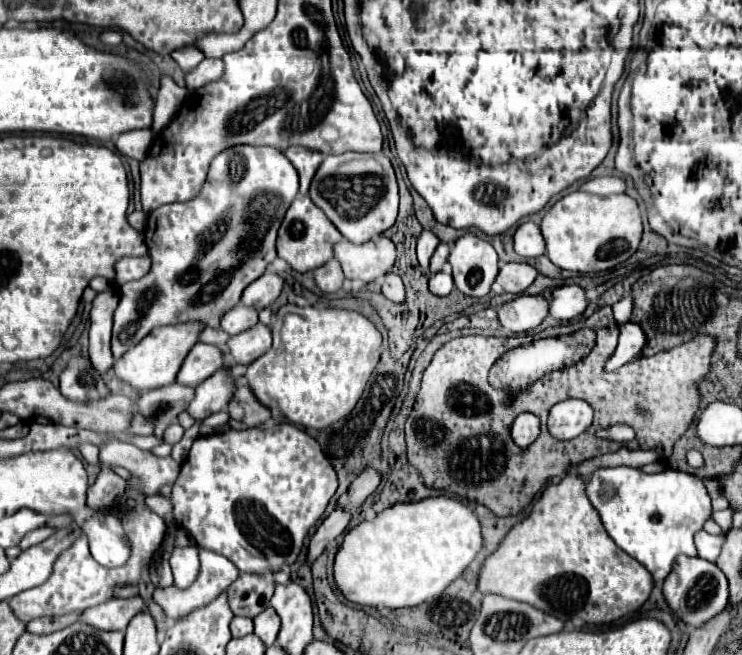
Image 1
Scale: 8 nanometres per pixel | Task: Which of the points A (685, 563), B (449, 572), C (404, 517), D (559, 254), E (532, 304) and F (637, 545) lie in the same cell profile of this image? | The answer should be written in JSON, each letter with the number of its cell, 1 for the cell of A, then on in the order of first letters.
{"A":1,"B":2,"C":2,"D":3,"E":4,"F":5}

